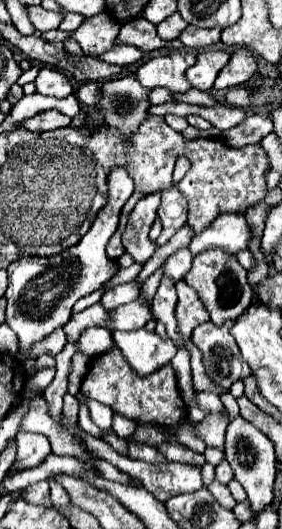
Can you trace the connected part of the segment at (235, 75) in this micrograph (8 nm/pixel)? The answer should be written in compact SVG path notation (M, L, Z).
M236 49L230 57L230 65L222 69L218 75L218 81L214 83L214 89L228 89L242 85L256 73L256 61L248 49Z

